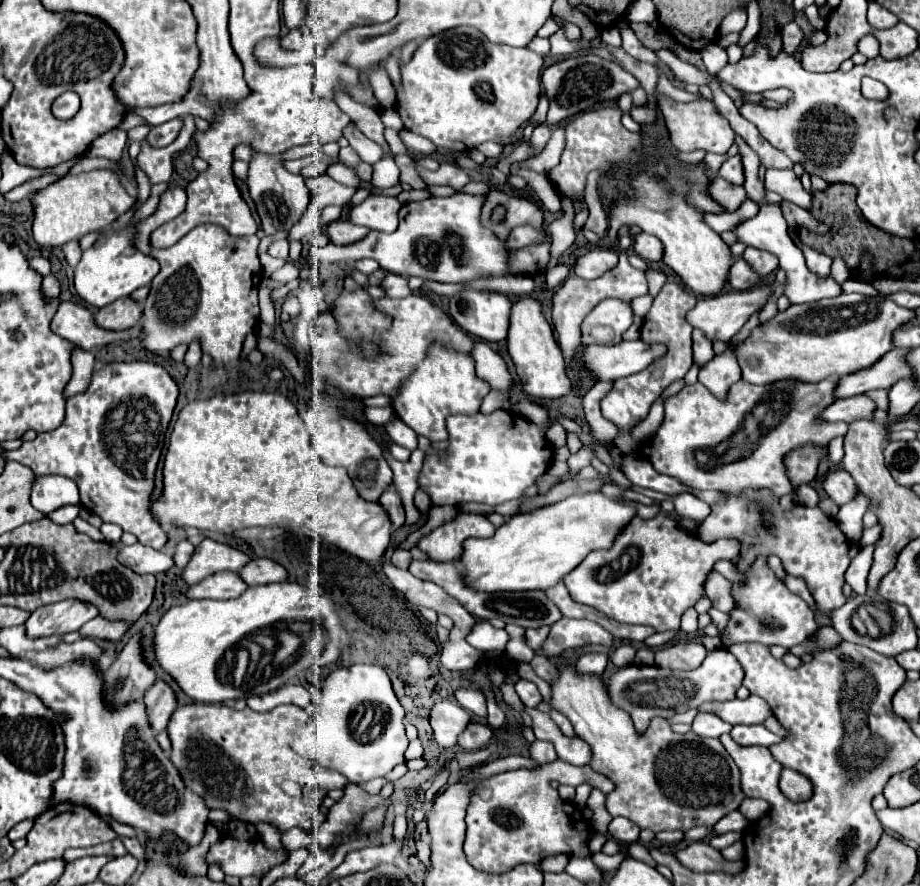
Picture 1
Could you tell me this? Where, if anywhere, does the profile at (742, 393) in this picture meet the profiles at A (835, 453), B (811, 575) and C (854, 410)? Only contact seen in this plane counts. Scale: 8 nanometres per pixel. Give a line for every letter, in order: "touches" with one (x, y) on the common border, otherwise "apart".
A: touches (833, 438)
B: touches (754, 491)
C: touches (830, 422)

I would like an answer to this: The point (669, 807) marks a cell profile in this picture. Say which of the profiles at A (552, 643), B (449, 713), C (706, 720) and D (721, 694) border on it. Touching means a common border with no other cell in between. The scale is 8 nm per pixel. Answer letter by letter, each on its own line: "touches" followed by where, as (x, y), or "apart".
A: touches (559, 652)
B: apart
C: touches (703, 736)
D: touches (628, 712)

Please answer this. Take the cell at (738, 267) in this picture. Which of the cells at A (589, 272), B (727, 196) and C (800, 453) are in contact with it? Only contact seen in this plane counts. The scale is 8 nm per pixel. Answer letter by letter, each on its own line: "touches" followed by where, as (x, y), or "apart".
A: apart
B: apart
C: apart

